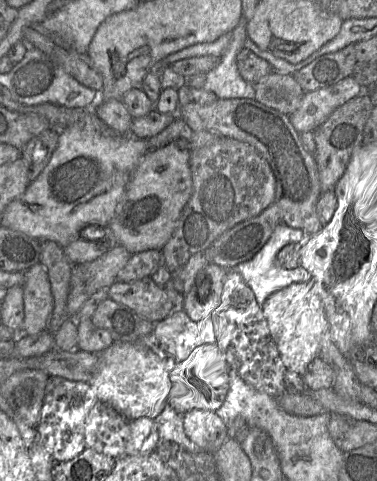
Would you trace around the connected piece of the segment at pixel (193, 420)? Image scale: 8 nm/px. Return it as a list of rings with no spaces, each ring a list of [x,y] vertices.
[[[193,409],[181,415],[186,436],[200,448],[216,445],[227,435],[226,423],[209,409]]]

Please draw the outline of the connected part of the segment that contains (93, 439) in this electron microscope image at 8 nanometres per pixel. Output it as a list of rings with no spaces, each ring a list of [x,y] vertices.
[[[98,401],[88,414],[84,429],[85,447],[118,457],[125,454],[131,421],[110,405]]]

